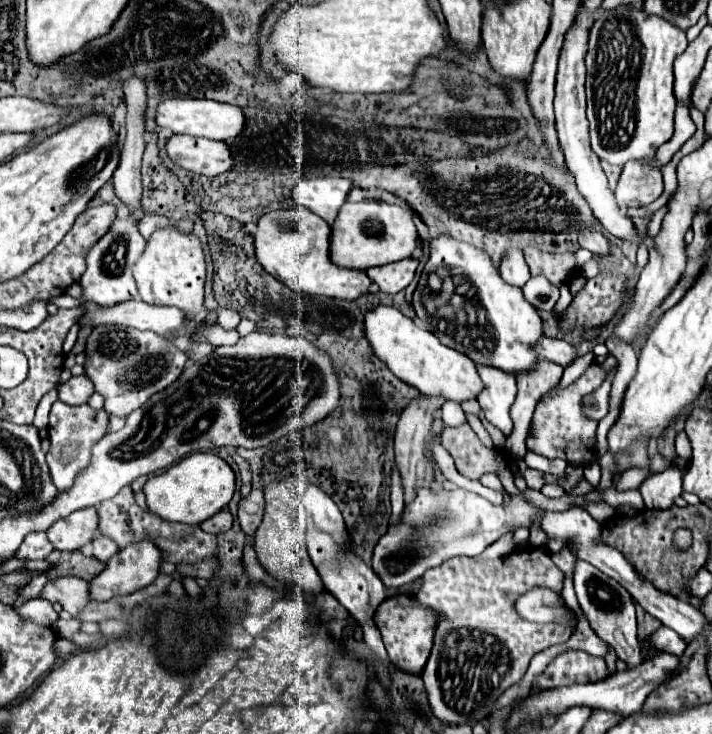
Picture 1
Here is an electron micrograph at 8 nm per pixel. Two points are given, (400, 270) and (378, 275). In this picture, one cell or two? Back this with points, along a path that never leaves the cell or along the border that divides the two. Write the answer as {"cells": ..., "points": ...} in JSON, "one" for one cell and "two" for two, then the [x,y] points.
{"cells":"one","points":[[388,276]]}

